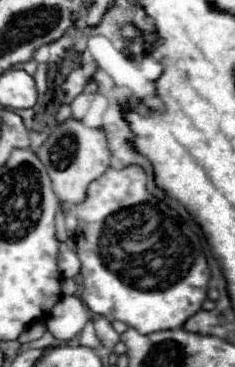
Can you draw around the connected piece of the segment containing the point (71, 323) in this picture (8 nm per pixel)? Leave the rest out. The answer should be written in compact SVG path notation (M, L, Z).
M65 295L59 299L59 303L53 307L53 311L47 315L45 323L47 329L63 341L73 339L89 321L89 313L85 303L75 295Z

